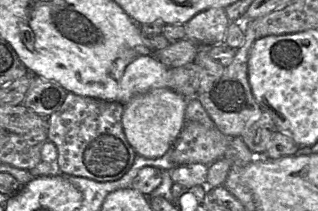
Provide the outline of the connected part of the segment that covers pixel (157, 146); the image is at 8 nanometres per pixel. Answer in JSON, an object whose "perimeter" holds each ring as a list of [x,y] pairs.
{"perimeter":[[[158,88],[138,94],[124,106],[122,127],[125,137],[137,155],[160,158],[174,145],[186,122],[188,99],[169,88]]]}

